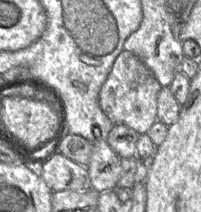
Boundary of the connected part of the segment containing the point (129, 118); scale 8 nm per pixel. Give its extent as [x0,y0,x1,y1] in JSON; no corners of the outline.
[99,50,162,134]

